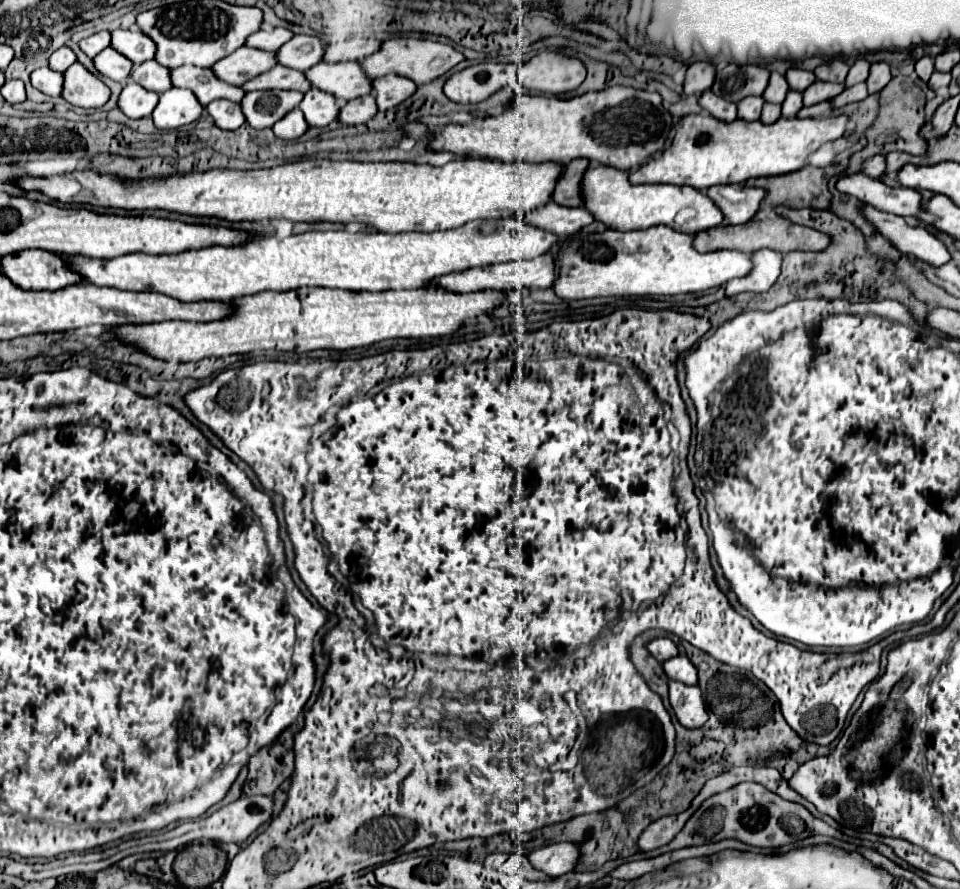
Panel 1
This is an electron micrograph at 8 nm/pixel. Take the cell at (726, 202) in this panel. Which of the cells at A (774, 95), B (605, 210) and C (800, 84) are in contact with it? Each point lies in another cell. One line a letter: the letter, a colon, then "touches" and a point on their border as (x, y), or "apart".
A: apart
B: touches (717, 205)
C: apart

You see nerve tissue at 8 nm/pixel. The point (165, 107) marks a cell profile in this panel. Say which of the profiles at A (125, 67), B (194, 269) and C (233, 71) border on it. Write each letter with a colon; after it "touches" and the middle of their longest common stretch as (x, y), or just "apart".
A: apart
B: apart
C: apart

